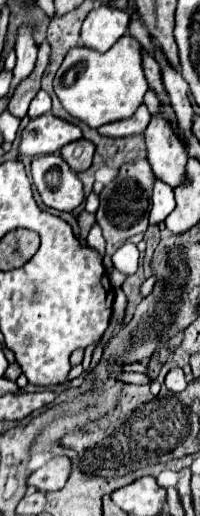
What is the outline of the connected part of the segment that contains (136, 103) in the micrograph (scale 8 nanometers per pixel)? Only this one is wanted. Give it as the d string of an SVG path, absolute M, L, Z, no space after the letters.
M128 33L122 35L122 39L106 53L96 53L88 47L70 49L54 77L54 91L62 107L92 129L128 119L128 115L136 113L142 105L146 89L148 81L142 71L140 43L136 43L136 39Z

